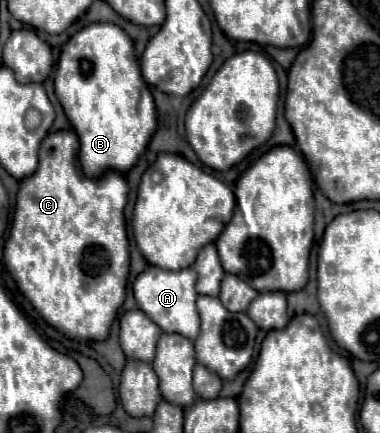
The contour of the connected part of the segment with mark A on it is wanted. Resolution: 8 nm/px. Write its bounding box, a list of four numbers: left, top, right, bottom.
[134,266,200,340]

